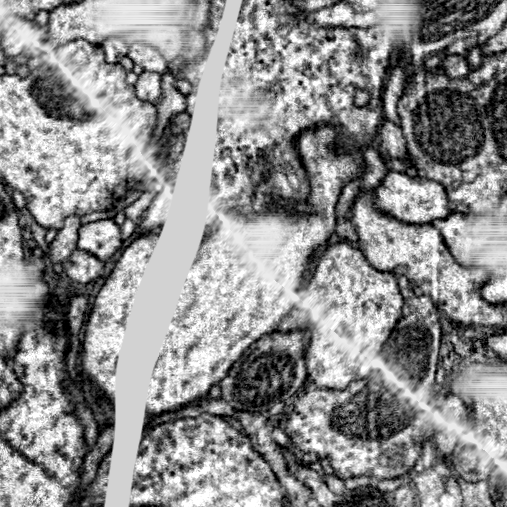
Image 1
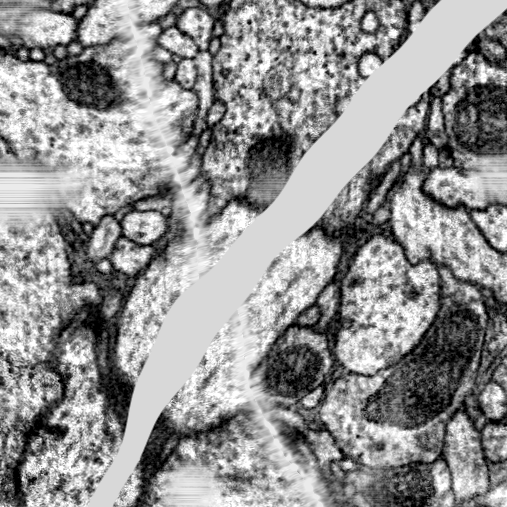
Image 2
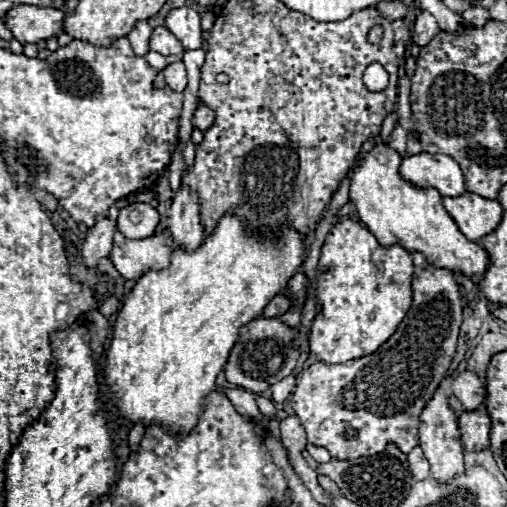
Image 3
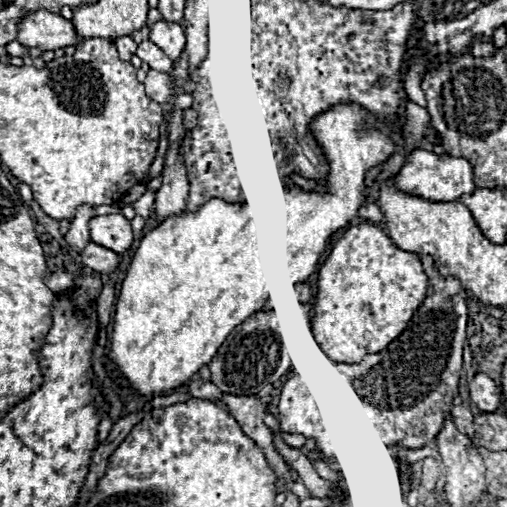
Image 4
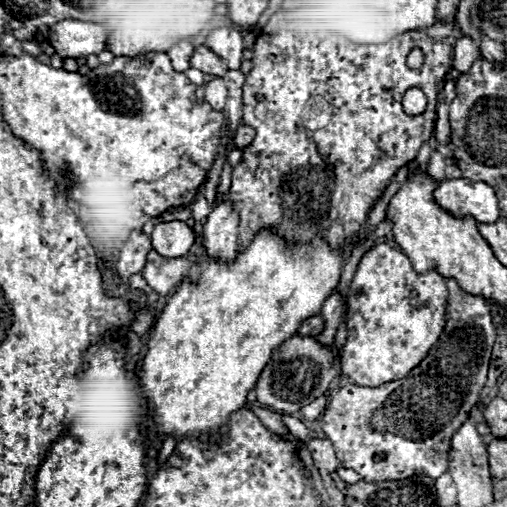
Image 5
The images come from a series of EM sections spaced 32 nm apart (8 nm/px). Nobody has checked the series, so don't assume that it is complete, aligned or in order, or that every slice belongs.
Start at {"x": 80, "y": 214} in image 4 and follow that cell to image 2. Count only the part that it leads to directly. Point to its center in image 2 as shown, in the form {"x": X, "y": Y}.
{"x": 103, "y": 241}

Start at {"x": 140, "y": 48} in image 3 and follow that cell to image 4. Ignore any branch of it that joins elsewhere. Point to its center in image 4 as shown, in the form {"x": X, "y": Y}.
{"x": 126, "y": 48}

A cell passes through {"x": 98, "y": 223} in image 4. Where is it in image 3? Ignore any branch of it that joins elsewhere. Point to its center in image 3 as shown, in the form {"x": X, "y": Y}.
{"x": 138, "y": 222}

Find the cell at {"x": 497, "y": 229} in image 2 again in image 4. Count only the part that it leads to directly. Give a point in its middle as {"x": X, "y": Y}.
{"x": 496, "y": 210}

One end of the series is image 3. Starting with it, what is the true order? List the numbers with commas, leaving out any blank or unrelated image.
3, 5, 2, 1, 4

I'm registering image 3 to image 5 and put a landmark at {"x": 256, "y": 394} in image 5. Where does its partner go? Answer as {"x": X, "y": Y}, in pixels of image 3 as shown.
{"x": 225, "y": 375}

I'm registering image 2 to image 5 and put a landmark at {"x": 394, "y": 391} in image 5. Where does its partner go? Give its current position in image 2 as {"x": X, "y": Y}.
{"x": 389, "y": 378}

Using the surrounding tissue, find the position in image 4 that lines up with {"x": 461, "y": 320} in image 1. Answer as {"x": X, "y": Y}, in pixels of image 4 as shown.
{"x": 490, "y": 298}

